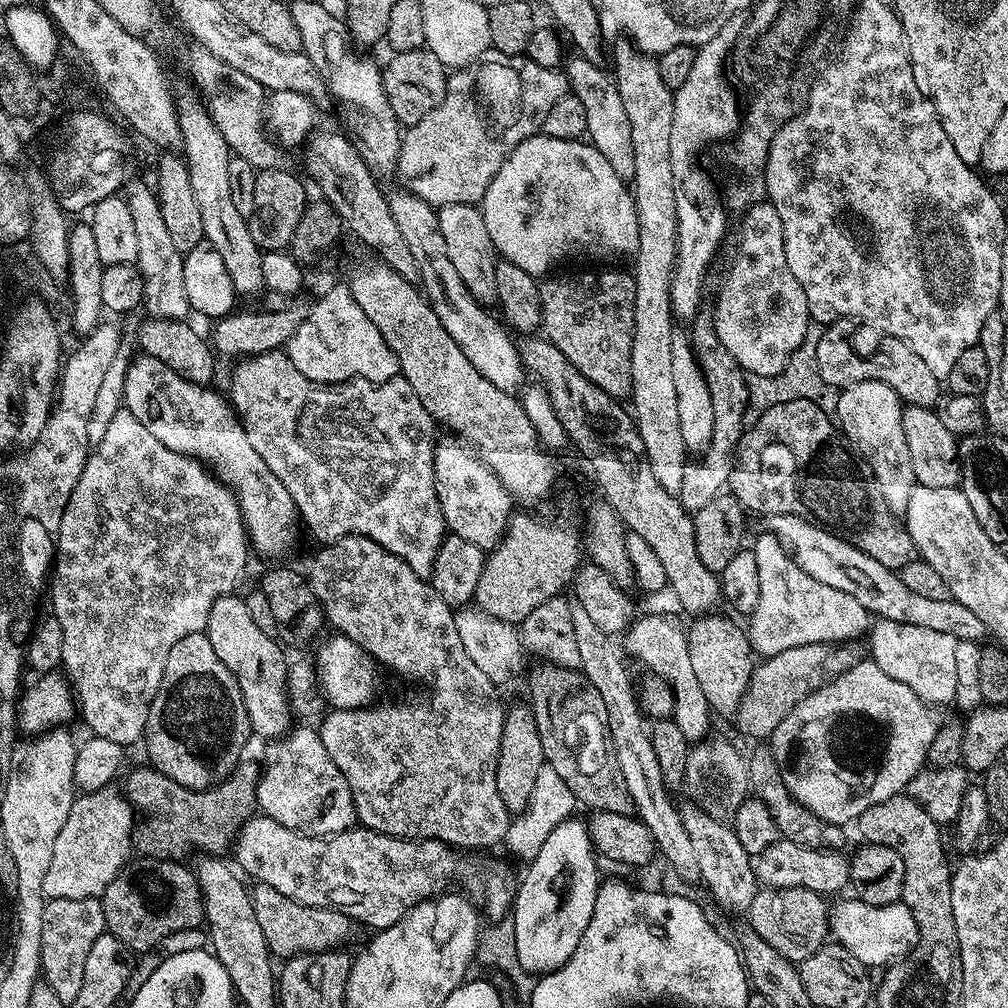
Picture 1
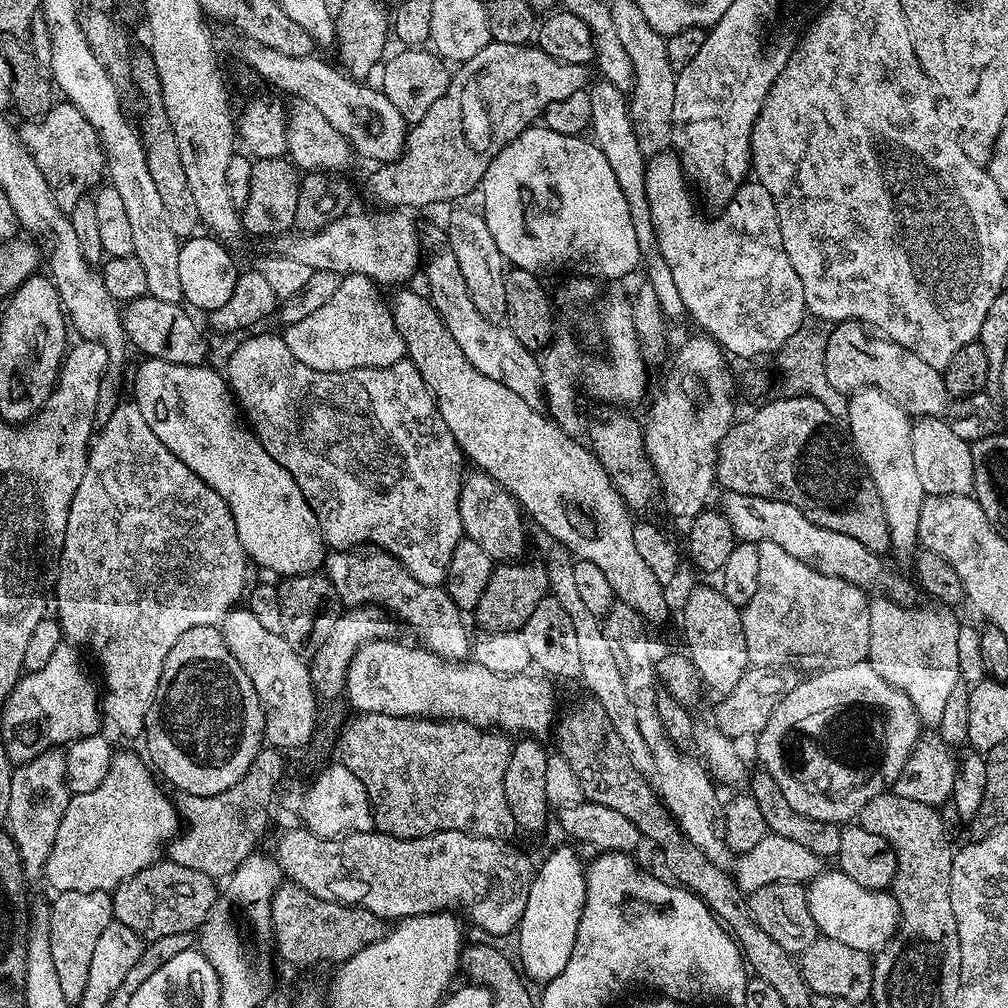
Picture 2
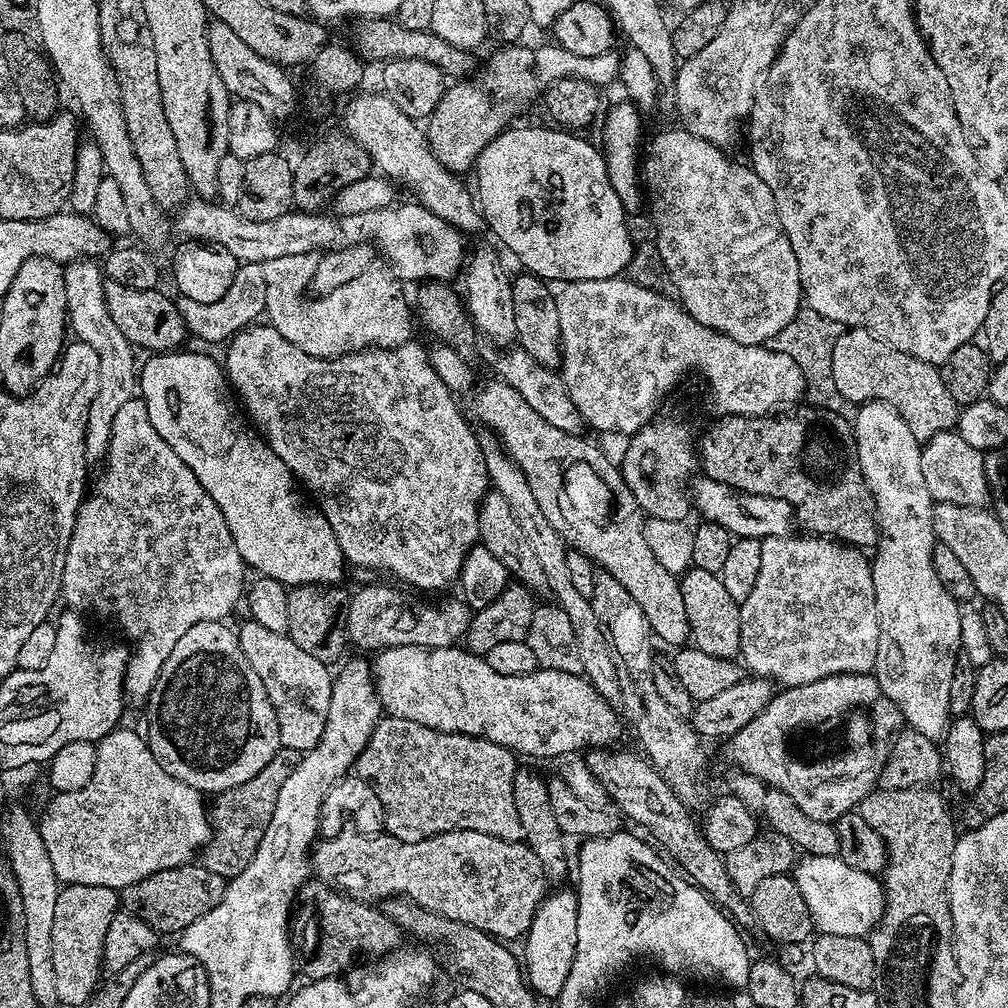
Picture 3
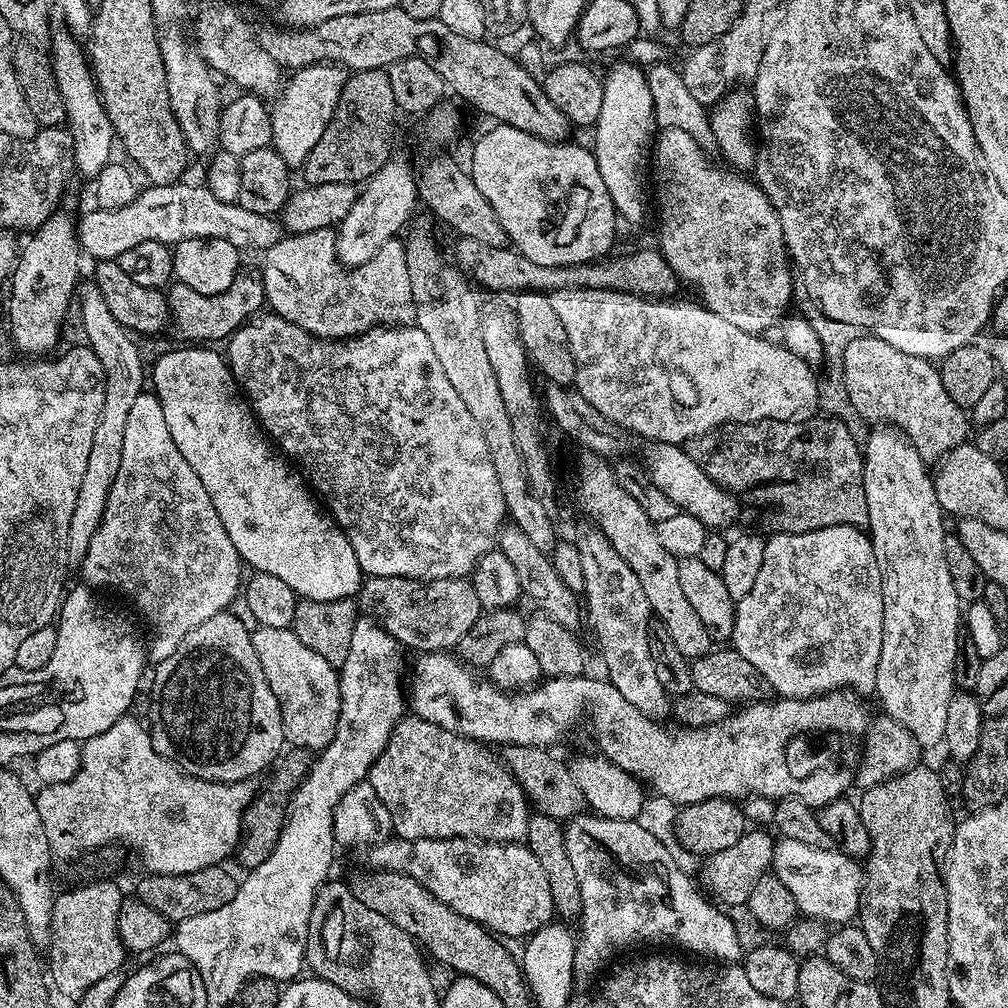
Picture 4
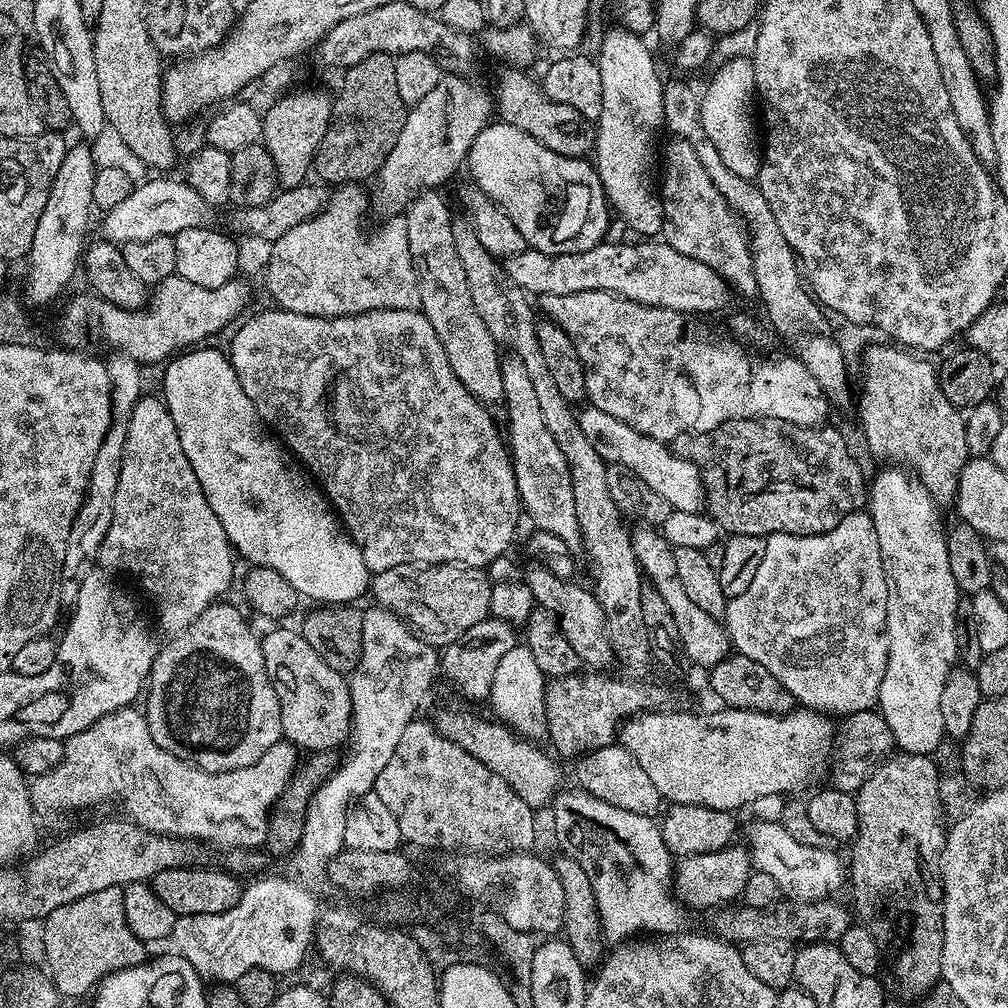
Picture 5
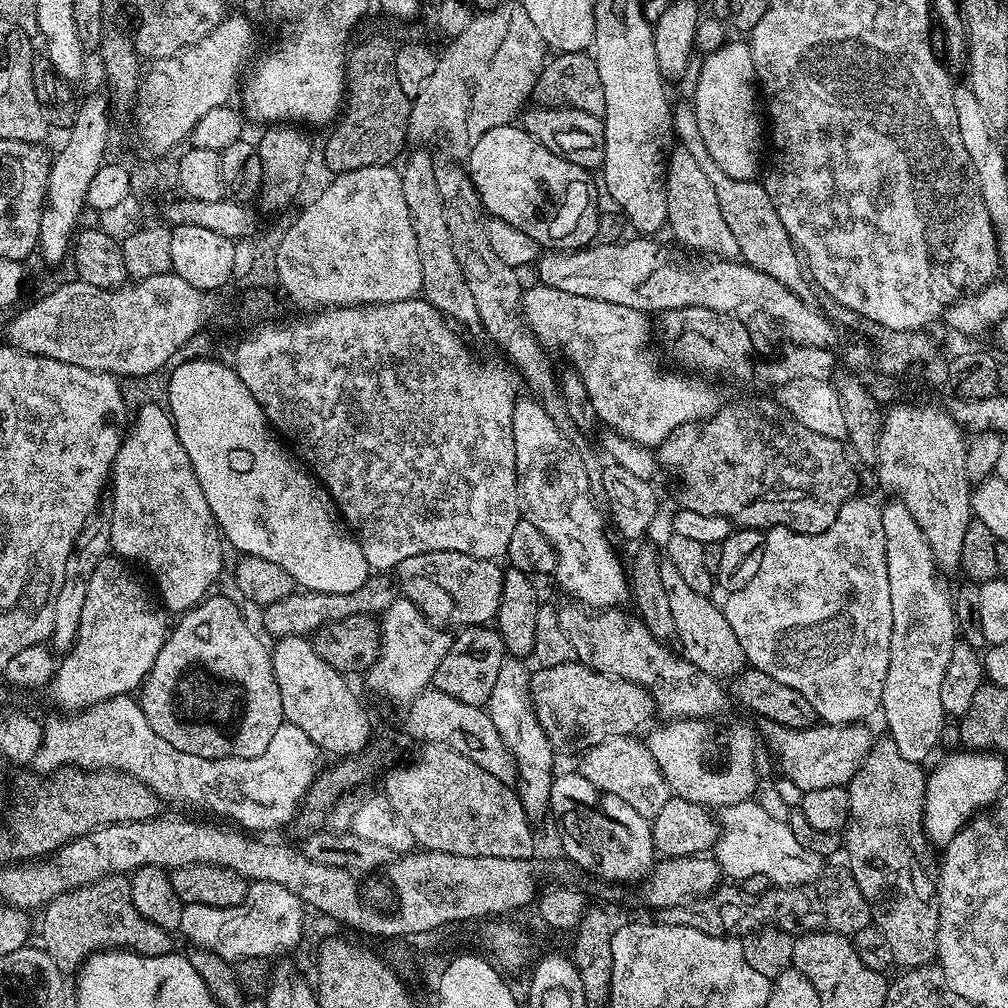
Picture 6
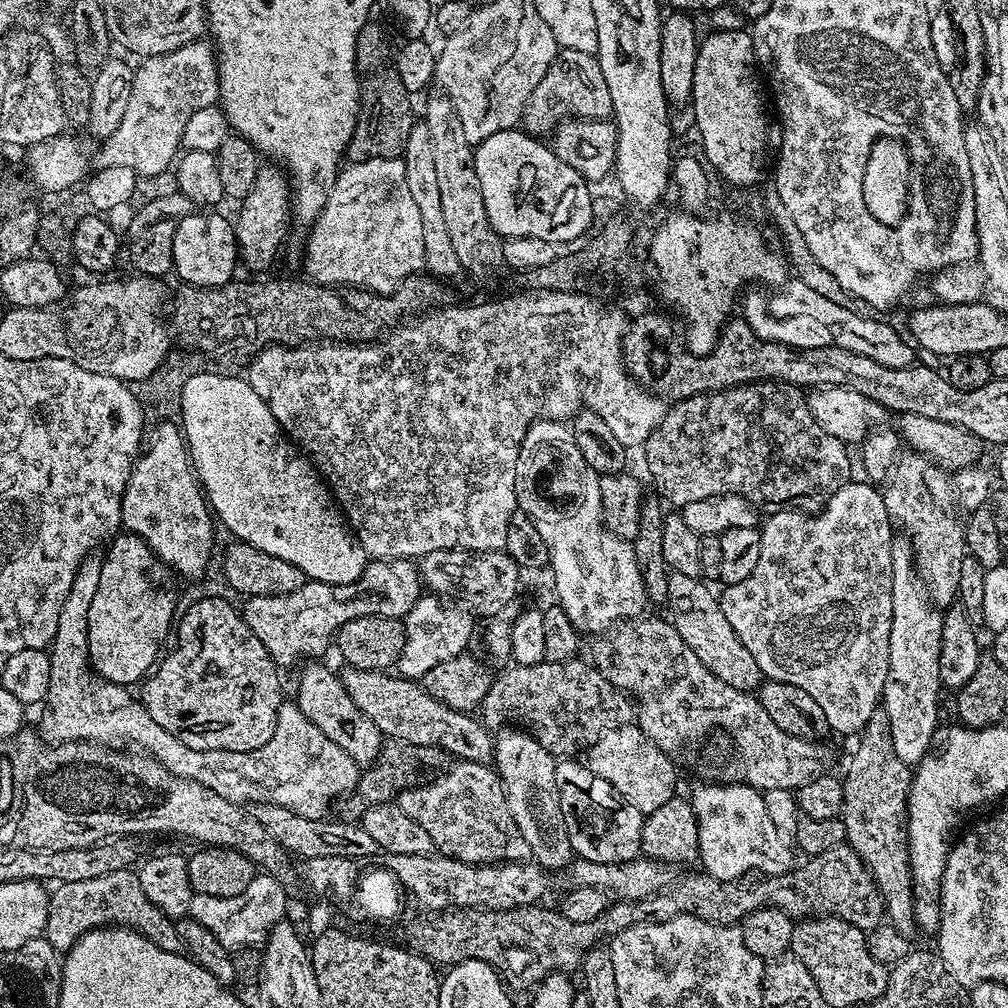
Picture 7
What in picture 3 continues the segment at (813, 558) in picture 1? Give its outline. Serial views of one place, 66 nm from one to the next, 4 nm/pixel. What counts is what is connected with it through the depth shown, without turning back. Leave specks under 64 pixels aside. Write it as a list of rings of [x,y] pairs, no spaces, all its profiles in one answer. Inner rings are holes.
[[[701,475],[699,479],[694,484],[695,511],[700,511],[705,521],[722,526],[731,537],[754,538],[761,541],[767,536],[787,536],[793,531],[794,513],[790,502],[782,498],[740,492],[737,488],[726,486],[706,475]]]

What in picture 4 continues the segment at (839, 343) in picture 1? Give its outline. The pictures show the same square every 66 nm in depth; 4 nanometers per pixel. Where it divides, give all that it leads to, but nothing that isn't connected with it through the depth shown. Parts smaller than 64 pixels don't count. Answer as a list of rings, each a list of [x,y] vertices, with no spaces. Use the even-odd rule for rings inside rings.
[[[861,334],[846,348],[842,366],[844,390],[862,418],[867,422],[883,422],[895,428],[897,432],[903,432],[904,437],[914,446],[914,450],[918,450],[924,461],[939,461],[947,452],[969,439],[969,413],[957,406],[954,398],[950,398],[950,394],[946,394],[946,386],[942,386],[940,369],[933,361],[923,360],[914,354],[902,354],[902,350],[894,350],[890,342],[882,342],[882,338]]]

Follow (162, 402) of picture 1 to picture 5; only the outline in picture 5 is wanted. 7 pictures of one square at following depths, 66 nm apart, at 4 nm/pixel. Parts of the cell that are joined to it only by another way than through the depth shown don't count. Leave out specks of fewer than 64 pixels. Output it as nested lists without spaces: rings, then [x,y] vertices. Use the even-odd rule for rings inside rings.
[[[206,347],[182,351],[167,361],[162,399],[170,410],[170,418],[174,418],[178,442],[182,442],[186,458],[190,458],[198,486],[202,486],[202,494],[206,494],[206,502],[210,502],[210,510],[218,514],[226,538],[239,555],[241,552],[249,560],[249,565],[282,574],[301,597],[316,600],[312,602],[324,606],[351,605],[369,591],[370,573],[362,558],[362,550],[352,541],[313,477],[275,435],[266,431],[254,402],[246,398],[246,390],[242,390],[242,382],[238,382],[231,359],[216,348]]]

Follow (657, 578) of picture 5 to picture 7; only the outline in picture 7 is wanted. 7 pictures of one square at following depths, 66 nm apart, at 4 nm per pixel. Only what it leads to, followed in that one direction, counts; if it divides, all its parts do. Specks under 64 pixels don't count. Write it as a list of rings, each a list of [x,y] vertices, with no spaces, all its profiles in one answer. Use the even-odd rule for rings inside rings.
[[[672,572],[668,577],[668,598],[672,616],[670,623],[682,634],[682,642],[698,654],[702,666],[710,670],[710,674],[718,674],[726,686],[734,686],[734,690],[755,693],[762,684],[762,673],[758,662],[754,662],[754,654],[742,646],[738,634],[734,634],[734,626],[730,626],[726,614],[722,614],[720,597],[707,588],[703,579]]]

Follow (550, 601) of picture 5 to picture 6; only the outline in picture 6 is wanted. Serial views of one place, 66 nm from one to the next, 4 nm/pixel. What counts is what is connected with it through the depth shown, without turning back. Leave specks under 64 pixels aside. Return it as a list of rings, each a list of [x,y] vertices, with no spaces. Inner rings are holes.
[[[567,602],[560,604],[558,611],[562,630],[570,637],[570,642],[576,651],[576,660],[585,664],[587,668],[593,668],[595,672],[605,672],[608,676],[615,676],[617,680],[629,680],[640,684],[653,698],[655,711],[668,720],[706,720],[719,717],[719,712],[730,703],[729,693],[719,679],[691,664],[679,651],[668,649],[665,641],[658,639],[648,627],[640,621],[637,615],[628,618],[624,610],[593,610],[579,602]]]

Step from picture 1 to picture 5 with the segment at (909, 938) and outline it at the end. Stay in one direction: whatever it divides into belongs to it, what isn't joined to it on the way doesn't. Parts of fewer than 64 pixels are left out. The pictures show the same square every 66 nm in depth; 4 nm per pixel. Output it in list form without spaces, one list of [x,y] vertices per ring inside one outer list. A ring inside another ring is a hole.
[[[757,819],[756,825],[748,832],[747,843],[752,854],[752,866],[755,871],[765,871],[777,882],[781,893],[789,900],[827,900],[835,897],[836,891],[846,884],[846,864],[839,860],[835,851],[827,848],[815,848],[797,842],[775,819]]]

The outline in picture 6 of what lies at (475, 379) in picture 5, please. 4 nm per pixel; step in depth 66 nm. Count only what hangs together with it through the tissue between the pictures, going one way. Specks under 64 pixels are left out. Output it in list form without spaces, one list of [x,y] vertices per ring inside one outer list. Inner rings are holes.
[[[428,152],[414,153],[402,167],[402,192],[406,194],[406,204],[410,206],[410,216],[418,238],[418,258],[422,262],[422,296],[453,325],[461,329],[475,329],[480,322],[478,306],[474,306],[474,294],[470,294],[470,286],[466,286],[462,266],[458,266],[458,257],[454,254],[454,242],[450,242],[450,229],[446,227],[442,210],[442,194],[438,194],[437,167],[437,161],[432,161]]]

